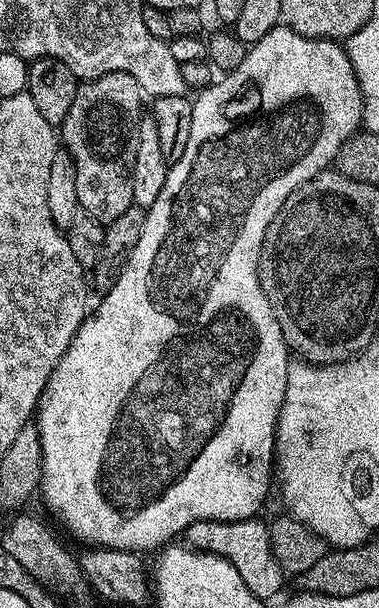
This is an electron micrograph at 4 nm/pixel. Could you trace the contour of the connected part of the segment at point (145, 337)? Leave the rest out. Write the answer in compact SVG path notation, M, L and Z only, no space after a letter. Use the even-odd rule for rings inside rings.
M277 26L270 29L259 41L249 45L244 60L236 66L234 71L227 71L221 78L215 79L209 88L201 89L197 93L196 99L194 100L194 109L192 110L192 130L188 130L188 146L184 146L184 154L180 154L177 162L167 167L166 177L164 178L164 190L160 190L160 198L156 198L156 202L152 202L152 206L147 211L144 230L140 234L140 242L136 242L136 246L131 250L129 256L127 256L116 286L112 286L112 290L101 297L102 301L99 302L98 309L95 312L93 309L92 314L87 315L86 321L78 327L78 333L74 335L74 341L71 342L66 353L60 358L60 362L55 366L54 373L51 374L50 379L46 381L46 388L42 391L42 398L38 402L36 427L38 429L38 437L40 438L40 446L42 447L40 500L42 496L43 502L58 515L59 522L76 539L83 540L86 546L115 548L121 552L142 554L145 548L156 547L155 549L157 549L167 542L173 541L177 537L174 535L177 532L178 535L185 533L187 526L192 522L200 522L201 520L249 520L257 517L259 515L258 511L262 508L262 503L266 500L266 495L270 492L270 484L272 488L272 469L276 464L274 431L278 425L278 411L282 405L282 398L286 389L286 375L288 374L292 360L288 355L286 339L282 336L282 331L280 330L280 322L276 322L276 314L272 310L272 306L260 286L260 278L258 277L260 250L264 242L264 234L268 230L272 218L276 218L280 206L284 206L288 194L292 194L292 190L296 190L301 184L308 182L316 174L327 171L337 161L338 151L342 149L344 142L352 139L354 133L362 128L362 91L358 85L358 79L354 73L352 62L348 58L345 47L341 43L332 40L310 40L307 36L296 34L291 28L285 26Z

